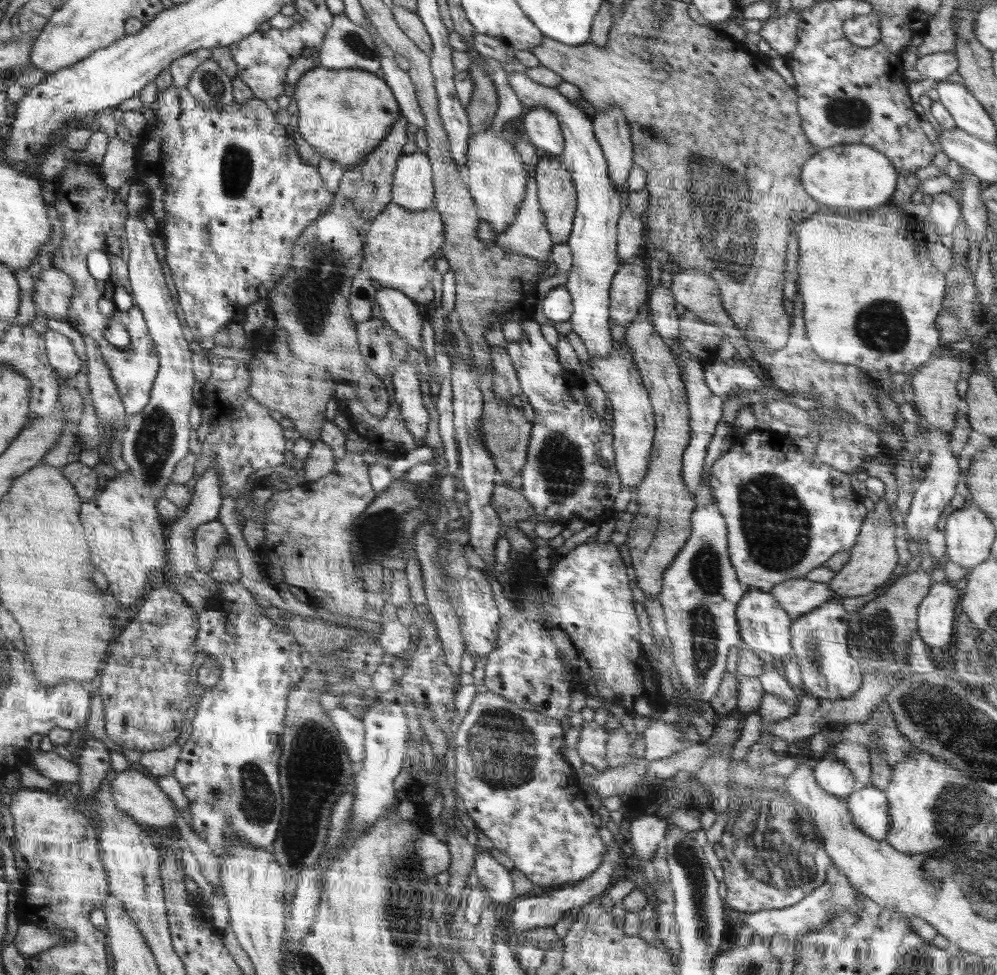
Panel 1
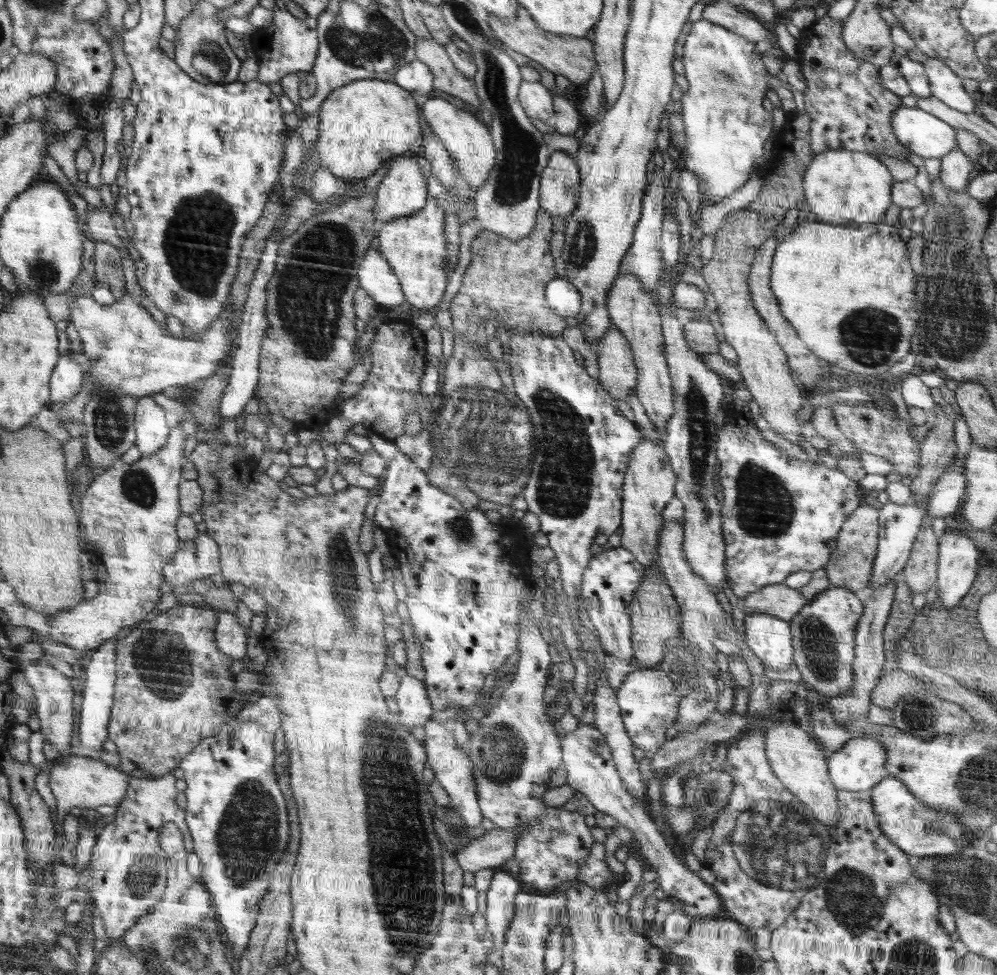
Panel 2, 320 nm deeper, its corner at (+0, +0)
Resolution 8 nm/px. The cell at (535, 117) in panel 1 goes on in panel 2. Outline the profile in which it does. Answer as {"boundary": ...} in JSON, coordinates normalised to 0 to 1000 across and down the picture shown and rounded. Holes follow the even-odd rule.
{"boundary":[[[525,83],[519,98],[530,120],[553,126],[556,119],[555,101],[542,84]]]}

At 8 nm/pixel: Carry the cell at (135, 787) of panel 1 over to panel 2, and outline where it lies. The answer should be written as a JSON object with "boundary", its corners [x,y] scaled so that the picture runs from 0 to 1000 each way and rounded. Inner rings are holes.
{"boundary":[[[70,774],[67,777],[59,776],[54,783],[50,784],[47,789],[49,793],[50,808],[57,823],[57,835],[68,835],[72,829],[96,829],[103,825],[114,826],[124,818],[127,808],[129,807],[130,796],[122,791],[104,783],[102,778],[94,776],[85,776],[79,774]]]}

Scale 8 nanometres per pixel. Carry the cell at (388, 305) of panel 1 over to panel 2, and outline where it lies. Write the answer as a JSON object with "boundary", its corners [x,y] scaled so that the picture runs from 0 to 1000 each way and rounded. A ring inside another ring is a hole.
{"boundary":[[[372,255],[363,266],[360,277],[361,294],[381,315],[399,314],[406,309],[406,301],[394,274],[380,256]]]}

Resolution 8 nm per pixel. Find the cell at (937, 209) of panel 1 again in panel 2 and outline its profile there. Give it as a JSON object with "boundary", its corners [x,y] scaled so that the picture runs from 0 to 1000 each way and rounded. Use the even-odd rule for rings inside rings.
{"boundary":[[[962,151],[957,152],[957,156],[945,162],[942,184],[950,194],[968,195],[976,179],[984,175],[980,171],[982,169],[975,168]]]}

